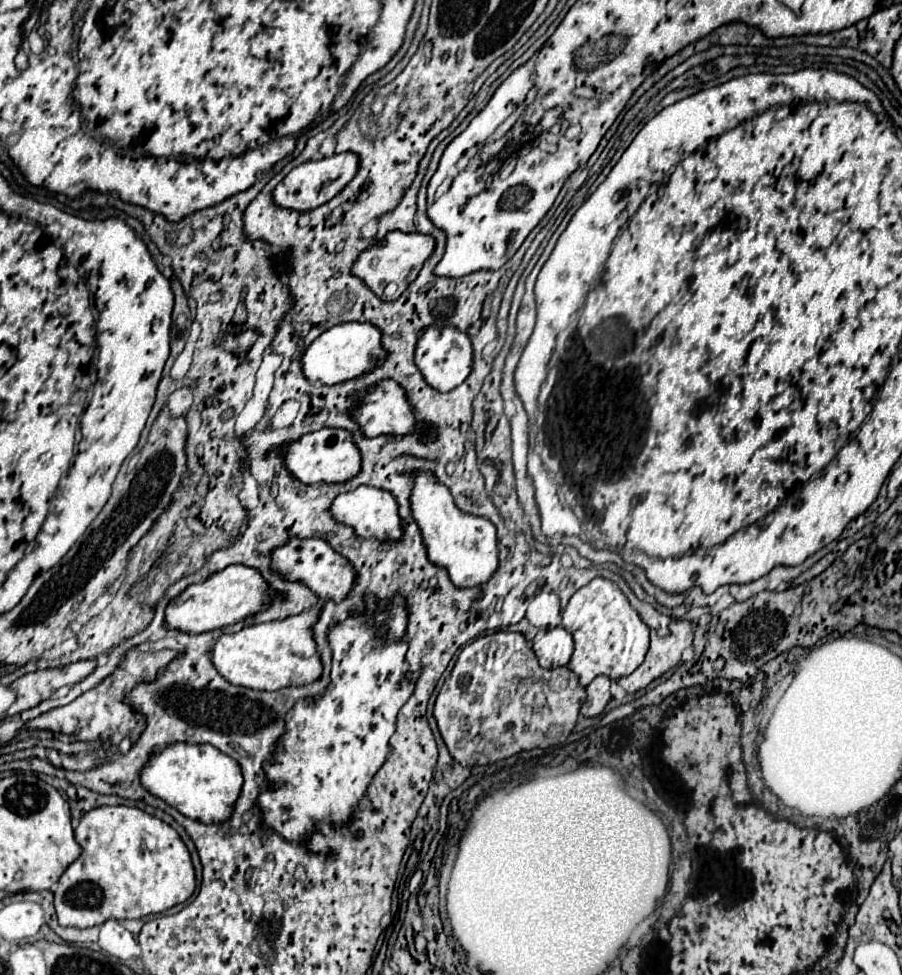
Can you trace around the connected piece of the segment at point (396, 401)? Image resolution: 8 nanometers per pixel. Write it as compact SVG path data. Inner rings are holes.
M385 379L377 387L373 387L369 391L363 391L359 395L359 401L363 401L363 403L353 413L353 419L361 425L361 429L367 437L417 433L419 441L433 441L433 429L429 429L429 425L425 425L425 421L417 421L417 417L413 413L413 407L409 405L409 401L405 397L405 391L401 389L399 383L395 383L391 379Z

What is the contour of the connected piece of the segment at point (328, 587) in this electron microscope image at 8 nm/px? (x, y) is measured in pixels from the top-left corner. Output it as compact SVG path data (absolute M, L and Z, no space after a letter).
M317 537L313 539L289 539L283 547L273 551L273 571L281 573L285 579L291 581L303 581L319 599L331 599L331 601L343 601L349 595L349 589L353 589L353 565L345 561L337 551L333 551L327 541L321 541Z

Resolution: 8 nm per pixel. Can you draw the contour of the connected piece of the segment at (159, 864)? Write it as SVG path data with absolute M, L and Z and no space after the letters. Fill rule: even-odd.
M97 807L81 817L75 829L75 839L81 845L81 857L67 867L55 887L55 909L63 927L89 929L107 919L139 919L167 911L185 903L195 887L195 869L191 855L173 827L137 807Z

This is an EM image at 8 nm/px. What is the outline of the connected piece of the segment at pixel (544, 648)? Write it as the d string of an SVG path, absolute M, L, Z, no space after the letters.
M555 627L533 641L533 651L543 669L557 669L569 663L573 653L573 639L563 627Z

